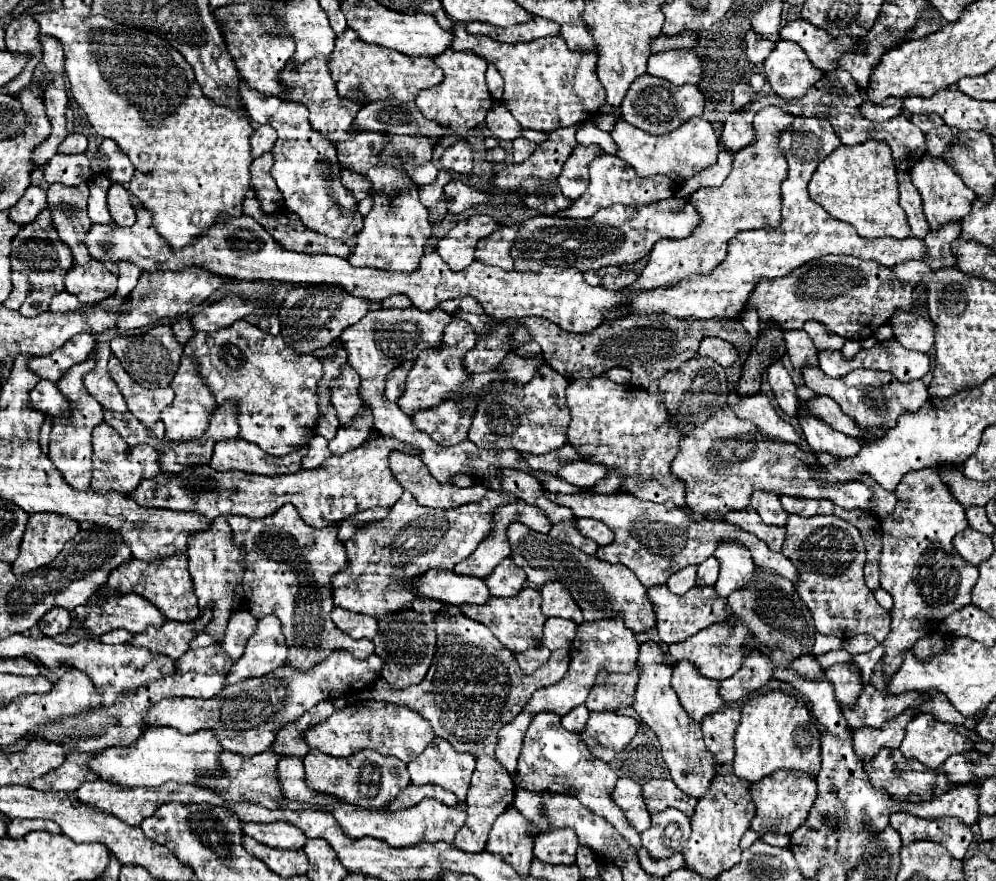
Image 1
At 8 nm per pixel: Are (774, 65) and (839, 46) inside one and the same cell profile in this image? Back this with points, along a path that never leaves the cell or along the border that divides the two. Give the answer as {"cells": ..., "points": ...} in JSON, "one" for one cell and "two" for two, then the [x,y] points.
{"cells":"two","points":[[780,40],[789,40],[797,43],[805,51],[809,61],[817,69],[824,71],[824,73]]}

